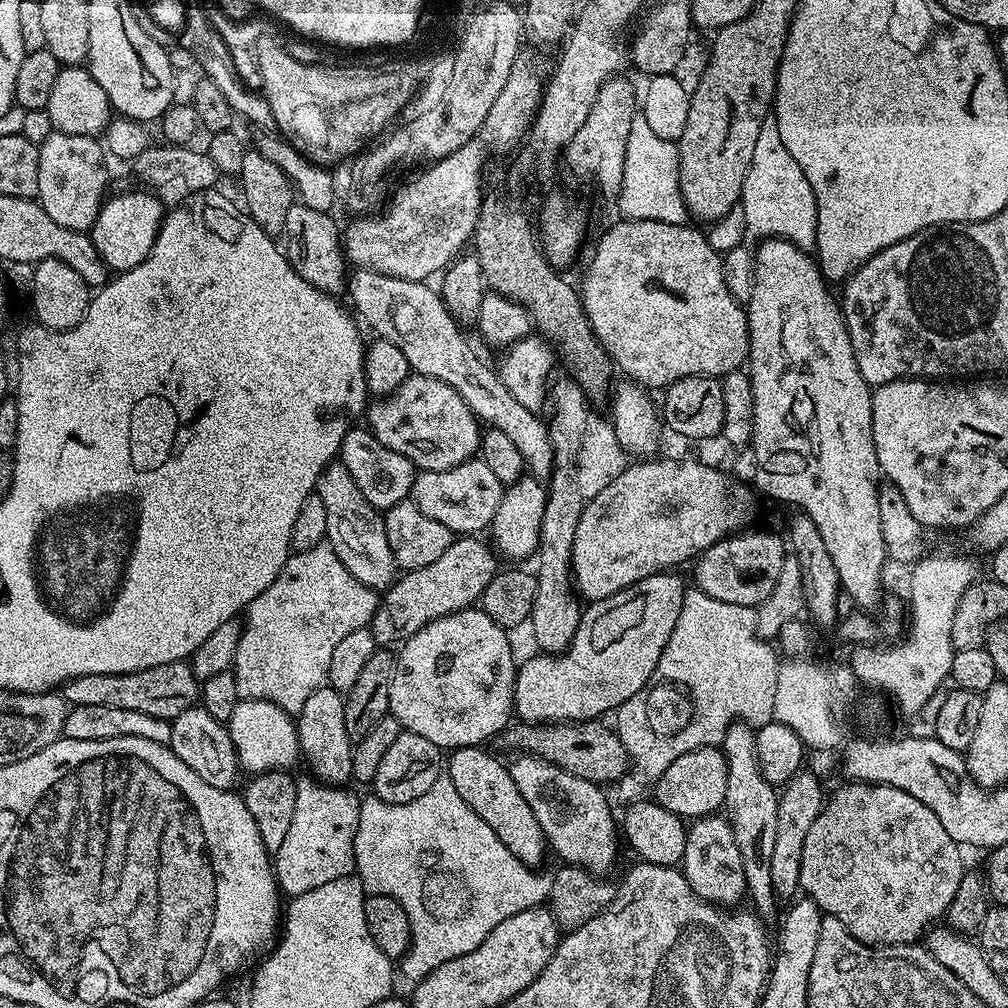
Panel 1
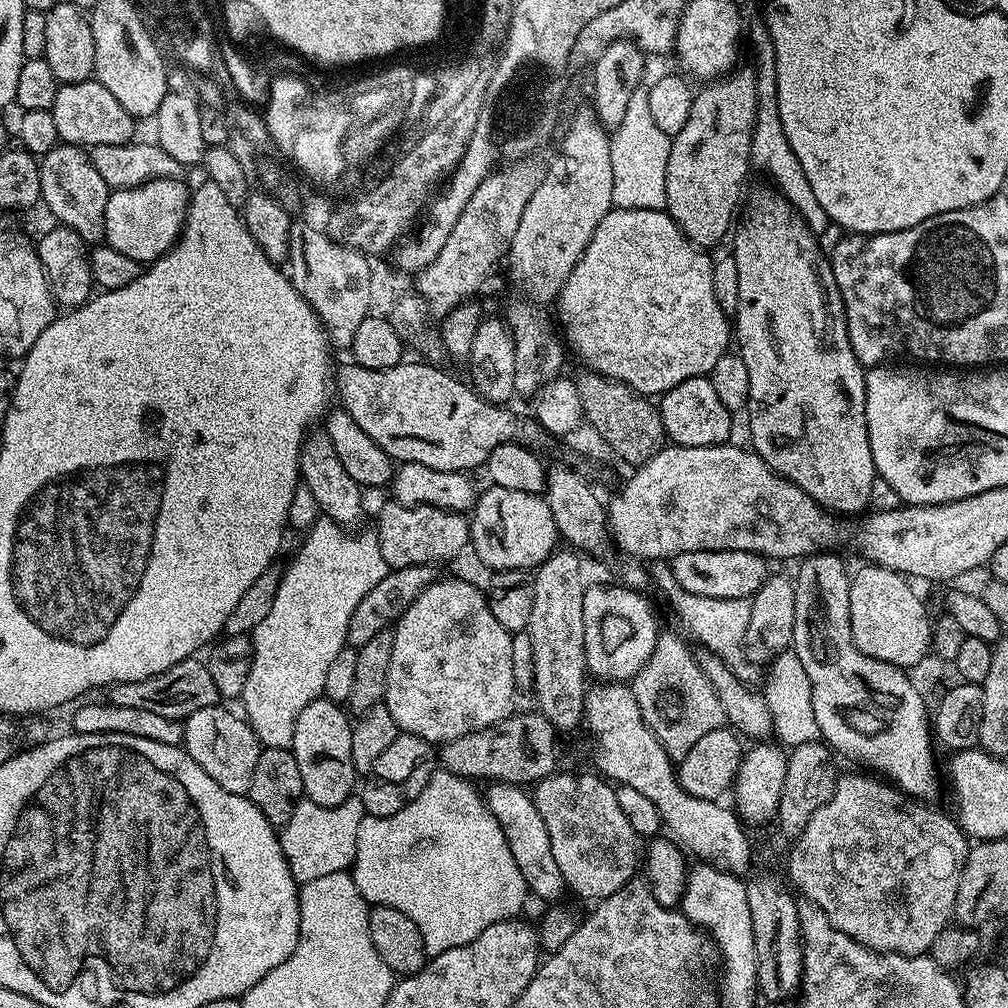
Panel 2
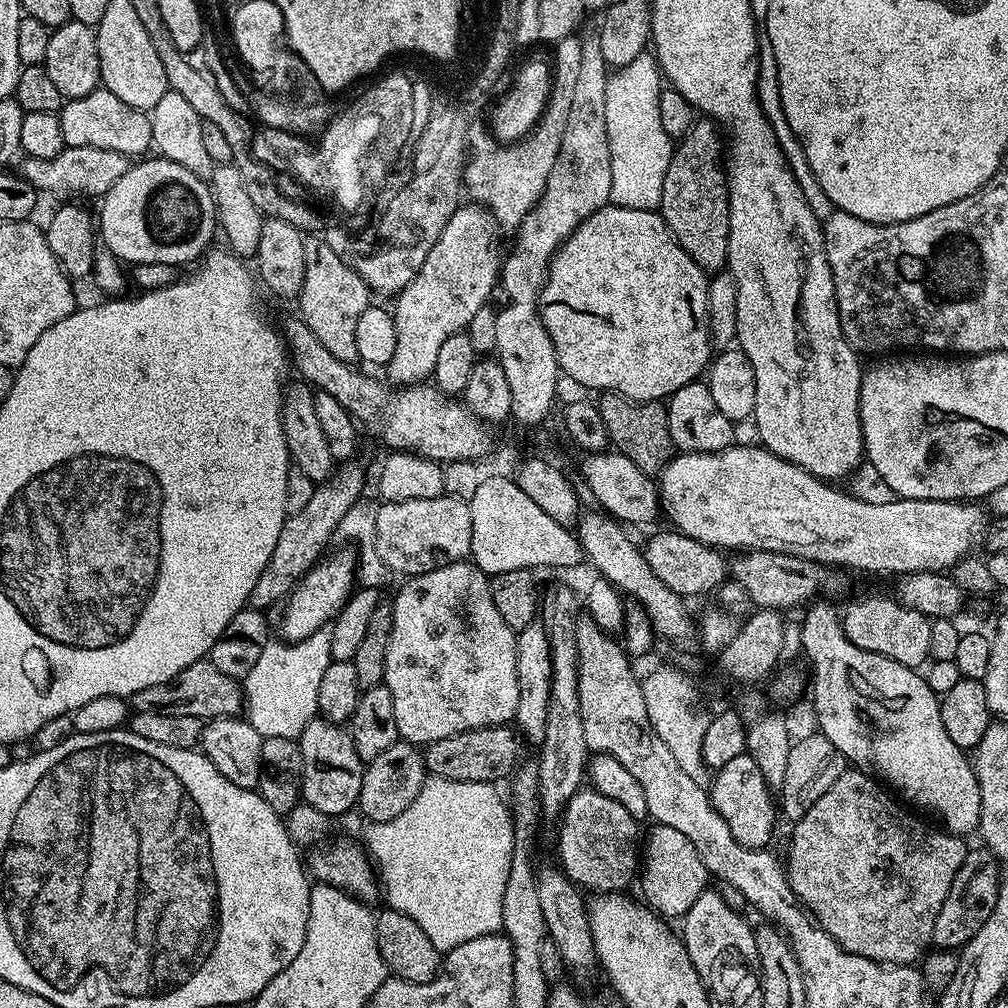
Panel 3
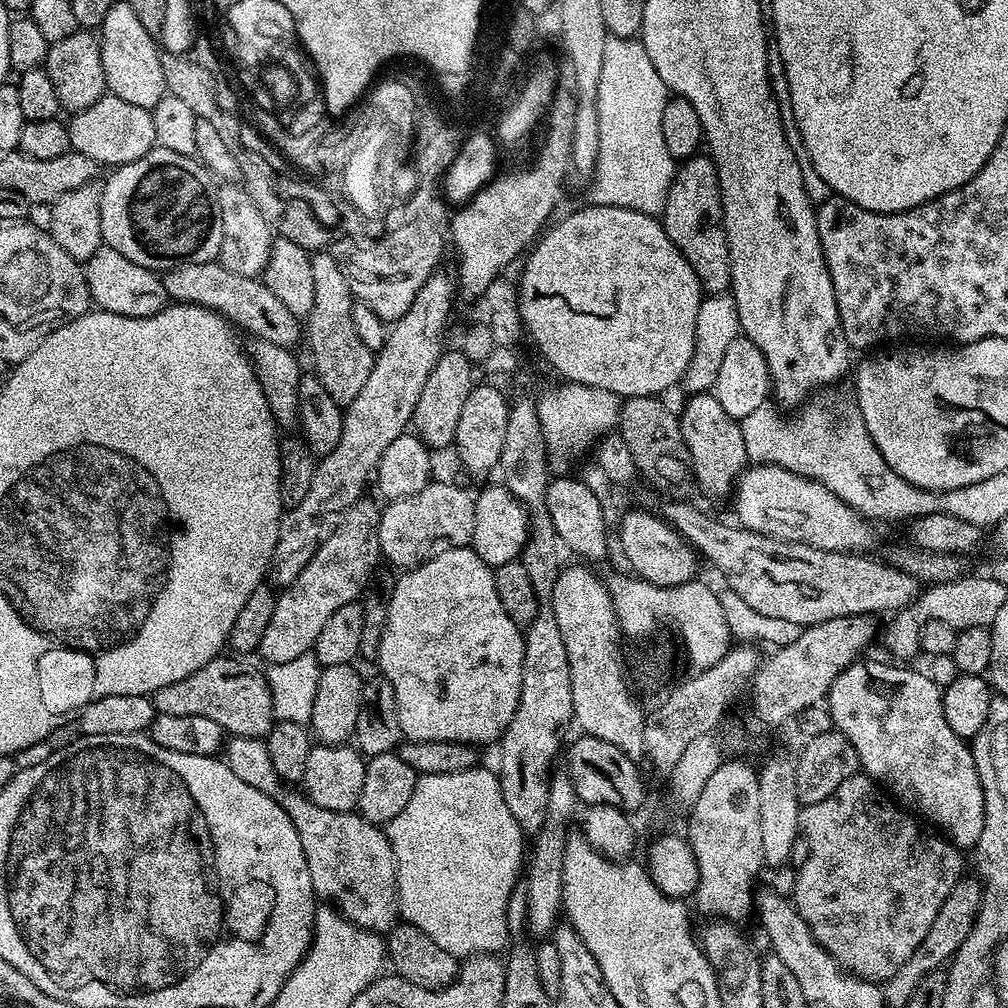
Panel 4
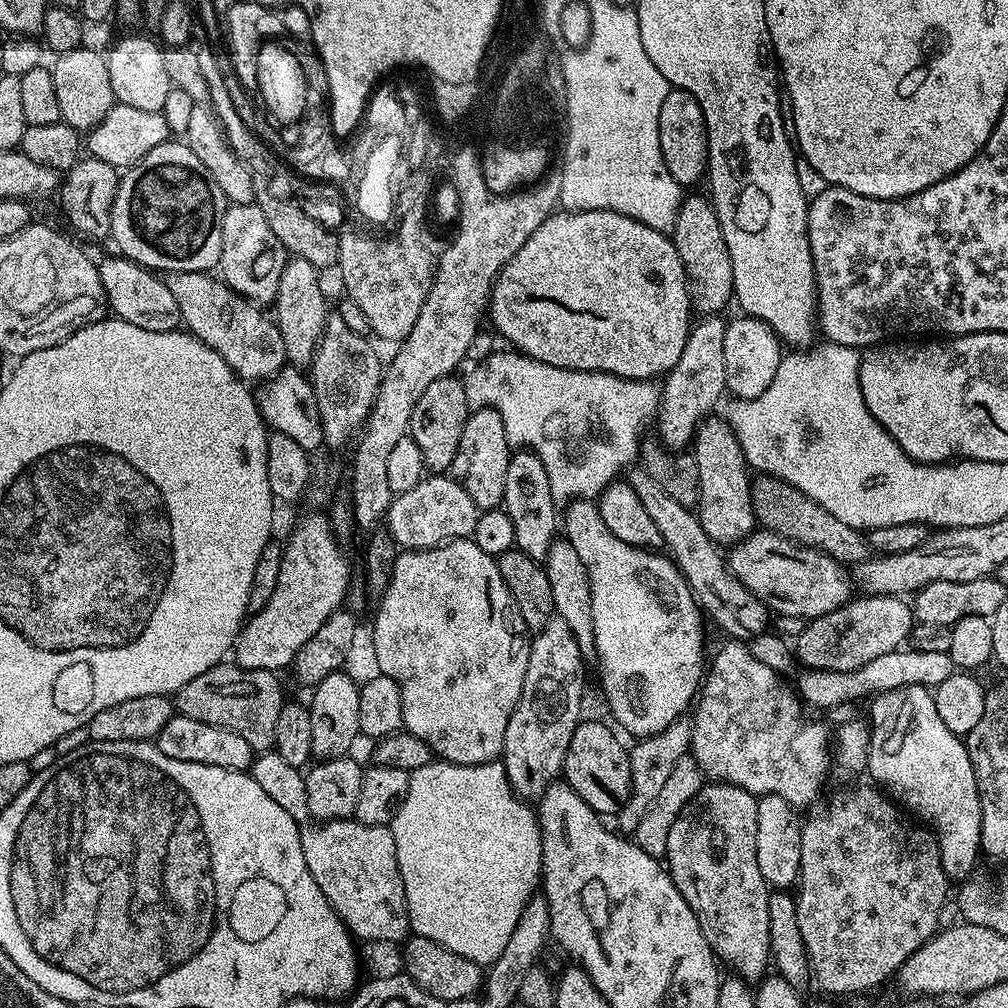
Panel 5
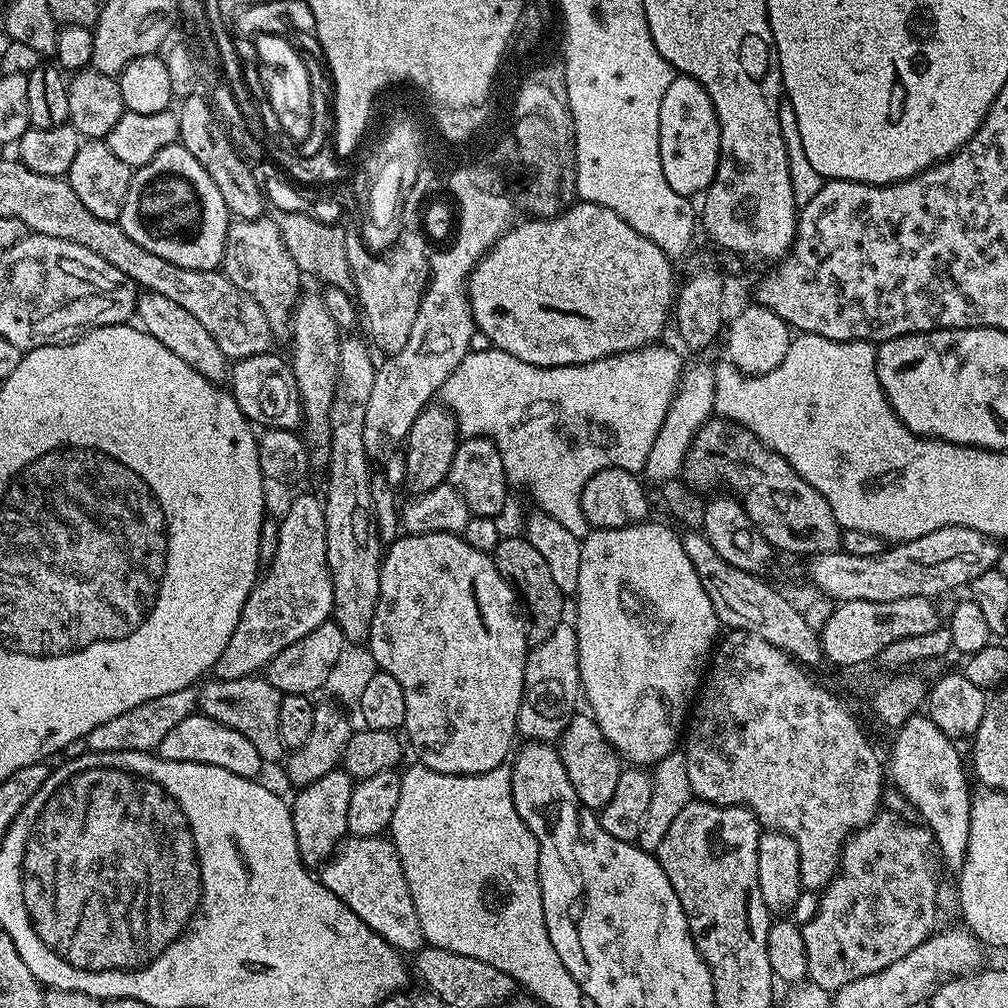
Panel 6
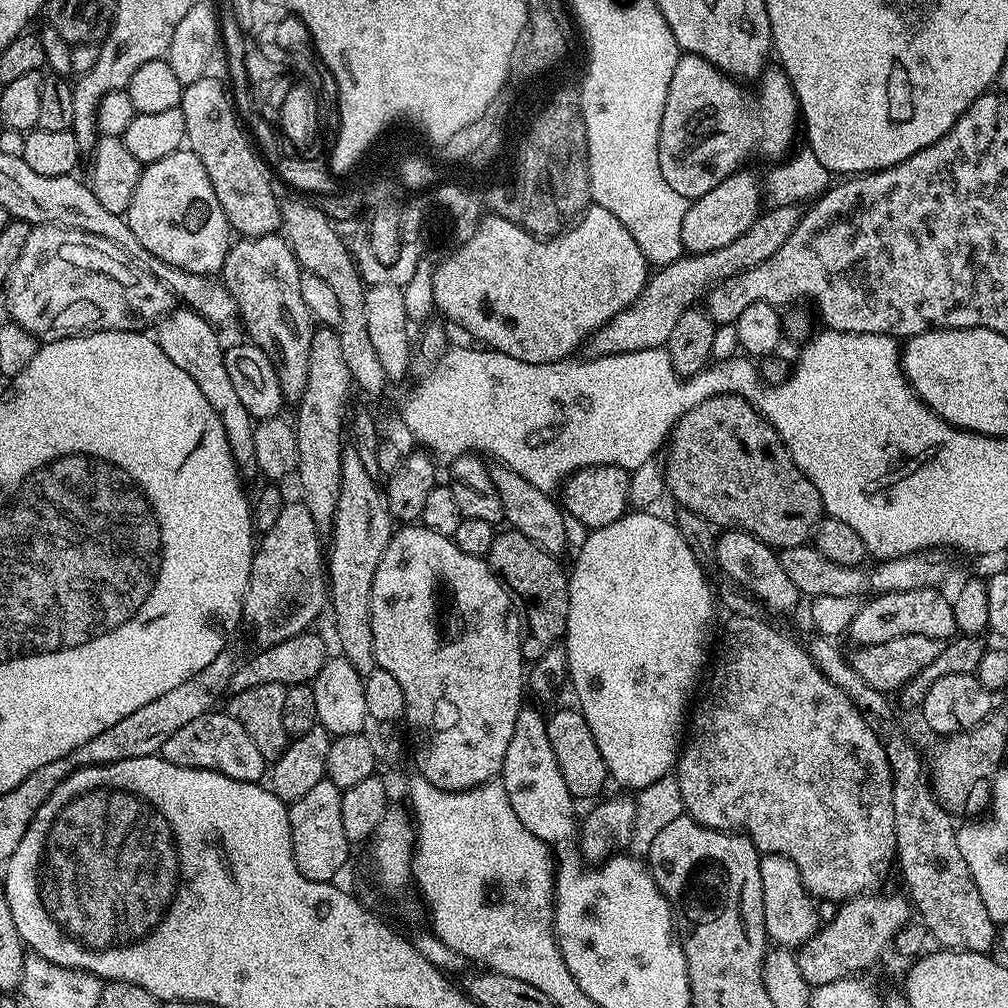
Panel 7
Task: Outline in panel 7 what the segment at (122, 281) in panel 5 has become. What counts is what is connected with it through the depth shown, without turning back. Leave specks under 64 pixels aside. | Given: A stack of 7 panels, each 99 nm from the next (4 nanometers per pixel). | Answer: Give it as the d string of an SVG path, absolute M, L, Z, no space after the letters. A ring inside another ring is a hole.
M183 306L173 307L172 311L159 321L154 328L154 339L161 350L174 362L174 366L182 366L194 382L198 382L198 390L202 390L202 398L210 402L210 406L218 414L228 432L228 441L236 453L236 462L241 469L256 468L254 456L254 434L252 433L254 417L242 406L234 385L230 382L230 374L226 374L224 365L225 345L220 345L220 336L210 321L204 320L191 308Z

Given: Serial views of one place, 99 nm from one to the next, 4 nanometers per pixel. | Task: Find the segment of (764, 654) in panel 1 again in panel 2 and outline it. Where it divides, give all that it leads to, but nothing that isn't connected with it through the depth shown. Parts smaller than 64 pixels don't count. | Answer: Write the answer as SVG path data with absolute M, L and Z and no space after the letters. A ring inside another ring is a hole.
M666 560L651 561L650 580L664 591L665 598L672 603L672 608L680 615L681 622L692 631L693 638L704 644L700 646L707 646L717 654L725 654L724 652L731 650L732 644L744 644L746 626L750 626L751 599L706 598L702 594L690 594L682 590L682 586L678 586L678 582L672 577L672 565ZM668 630L661 631L654 654L650 654L646 666L642 666L642 670L632 677L630 687L640 703L646 726L673 758L683 758L690 746L702 738L702 734L725 727L724 708L706 674L702 674L699 659L694 652L692 656L691 650Z

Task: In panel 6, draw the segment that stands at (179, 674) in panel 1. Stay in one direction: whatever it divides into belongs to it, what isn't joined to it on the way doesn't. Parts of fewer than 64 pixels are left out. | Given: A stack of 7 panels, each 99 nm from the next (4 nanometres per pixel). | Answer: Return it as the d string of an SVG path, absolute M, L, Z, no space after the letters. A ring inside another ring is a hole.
M263 675L234 678L233 680L209 679L203 689L198 692L198 708L203 715L222 722L222 726L230 726L230 730L238 730L258 750L260 757L266 762L283 761L286 749L282 742L282 734L278 731L278 710L282 693Z

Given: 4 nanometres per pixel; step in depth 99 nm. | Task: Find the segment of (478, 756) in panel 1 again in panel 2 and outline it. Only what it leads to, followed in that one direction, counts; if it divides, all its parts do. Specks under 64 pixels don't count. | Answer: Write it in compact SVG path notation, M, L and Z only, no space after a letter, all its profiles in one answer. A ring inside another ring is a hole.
M492 782L487 785L488 792L483 798L488 803L490 814L498 818L498 826L502 826L502 834L506 838L506 846L510 846L510 854L514 854L514 862L518 862L518 870L522 870L522 878L526 882L529 893L533 897L541 896L544 902L556 902L560 895L565 895L566 885L562 878L562 870L558 870L558 861L550 850L550 833L546 830L546 822L542 822L542 814L538 814L538 806L531 795L528 796L519 784Z

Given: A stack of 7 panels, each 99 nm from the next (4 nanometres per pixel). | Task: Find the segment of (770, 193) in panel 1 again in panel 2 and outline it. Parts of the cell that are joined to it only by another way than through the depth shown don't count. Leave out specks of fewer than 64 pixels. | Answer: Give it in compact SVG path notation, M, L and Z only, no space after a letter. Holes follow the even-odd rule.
M764 60L755 61L756 69L756 121L754 122L754 134L752 135L752 159L750 161L753 169L761 168L770 179L771 183L778 189L780 195L785 196L798 210L798 214L810 226L810 230L817 234L823 234L830 228L830 221L826 210L822 210L818 198L814 198L814 190L806 179L802 170L802 162L790 150L790 142L786 142L786 130L782 130L782 114L778 114L778 74L775 63Z

